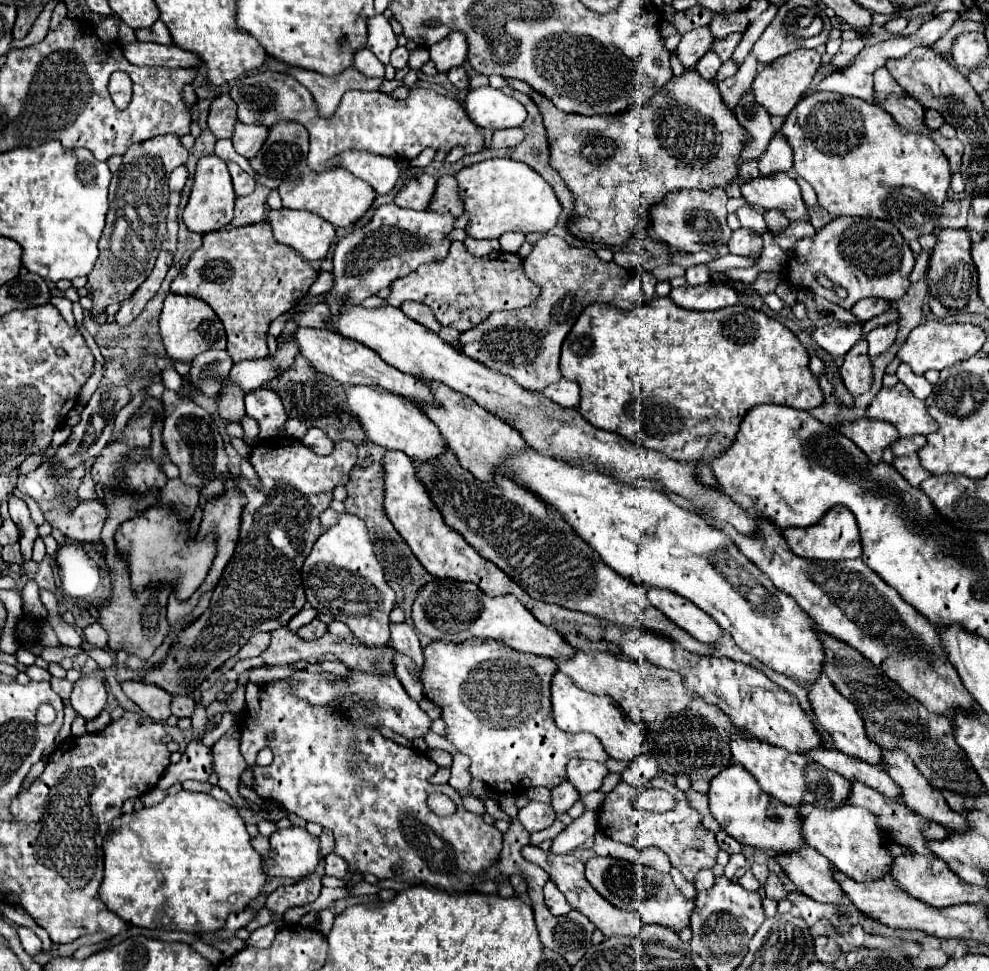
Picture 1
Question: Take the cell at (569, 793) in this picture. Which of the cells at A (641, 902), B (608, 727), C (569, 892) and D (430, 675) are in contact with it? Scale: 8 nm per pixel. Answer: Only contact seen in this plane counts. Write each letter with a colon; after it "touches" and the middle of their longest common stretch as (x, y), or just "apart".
A: apart
B: apart
C: apart
D: touches (558, 784)

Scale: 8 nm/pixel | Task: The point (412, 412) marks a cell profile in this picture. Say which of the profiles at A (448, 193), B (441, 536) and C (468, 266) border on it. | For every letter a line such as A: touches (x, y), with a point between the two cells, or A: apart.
A: apart
B: touches (404, 453)
C: apart

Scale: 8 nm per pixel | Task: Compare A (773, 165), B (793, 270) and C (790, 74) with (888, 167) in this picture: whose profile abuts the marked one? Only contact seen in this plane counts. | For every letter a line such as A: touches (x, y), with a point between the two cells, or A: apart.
A: touches (791, 148)
B: touches (875, 218)
C: touches (796, 104)

